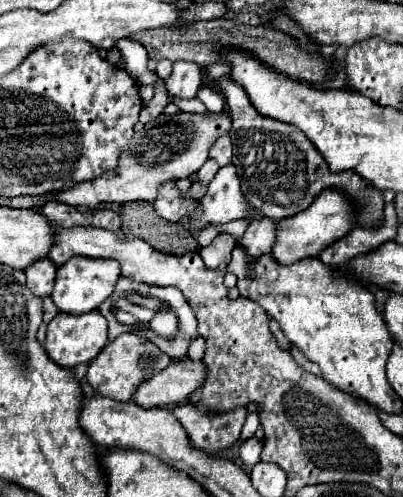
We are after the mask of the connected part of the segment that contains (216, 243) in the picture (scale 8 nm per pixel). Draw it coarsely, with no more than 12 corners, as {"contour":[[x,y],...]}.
{"contour":[[222,233],[200,257],[208,269],[224,273],[236,239]]}

